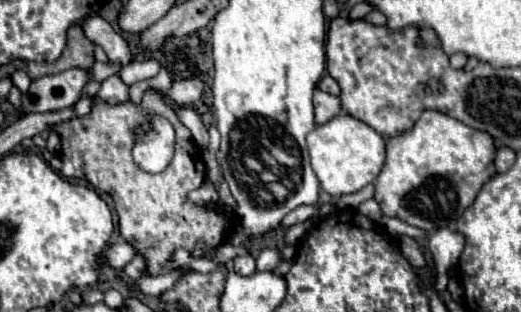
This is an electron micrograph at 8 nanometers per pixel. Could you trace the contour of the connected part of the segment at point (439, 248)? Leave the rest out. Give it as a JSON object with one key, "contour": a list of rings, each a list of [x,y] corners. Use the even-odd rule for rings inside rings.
{"contour":[[[439,228],[429,236],[429,250],[435,258],[435,268],[437,268],[437,278],[435,278],[435,290],[441,294],[447,288],[447,270],[457,264],[459,254],[463,252],[463,236],[449,230],[449,228]]]}

